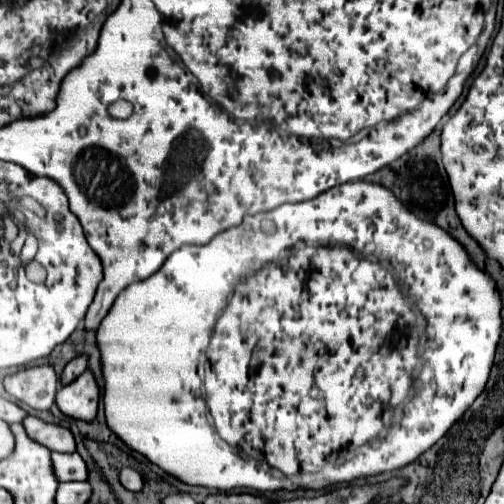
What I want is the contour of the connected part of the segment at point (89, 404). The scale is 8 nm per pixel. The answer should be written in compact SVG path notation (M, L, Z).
M84 371L74 383L62 387L56 393L58 409L72 419L78 421L92 421L98 411L100 391L90 371Z

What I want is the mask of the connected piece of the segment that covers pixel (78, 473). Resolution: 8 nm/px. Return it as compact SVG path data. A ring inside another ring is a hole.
M52 453L52 469L60 483L86 481L86 463L78 453Z

